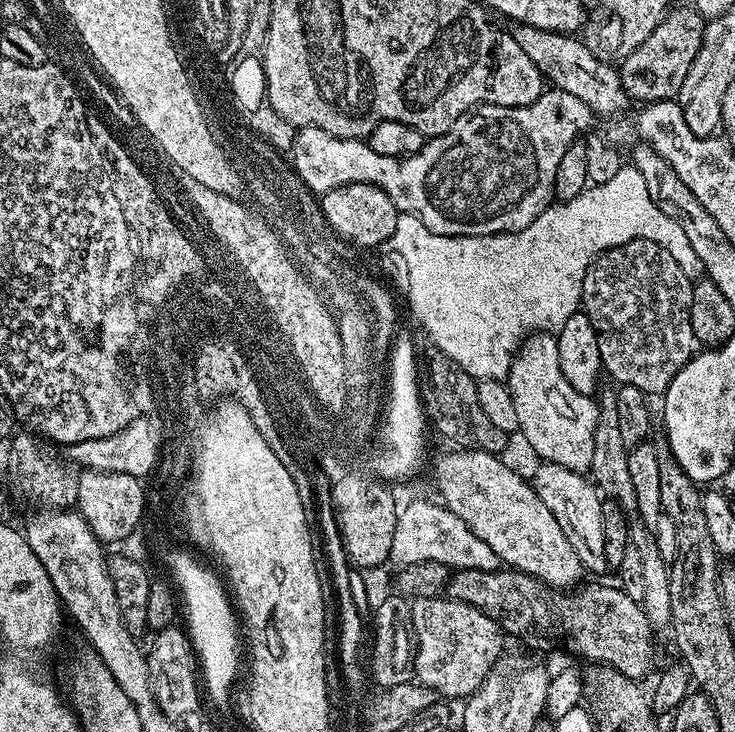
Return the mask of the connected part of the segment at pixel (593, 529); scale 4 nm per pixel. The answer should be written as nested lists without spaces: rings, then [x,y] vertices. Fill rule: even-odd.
[[[549,464],[539,465],[536,477],[531,477],[530,483],[536,489],[538,498],[546,502],[546,510],[558,518],[558,526],[562,526],[562,534],[574,546],[574,554],[578,554],[580,563],[589,573],[609,571],[606,562],[606,534],[604,533],[604,504],[601,493],[587,475],[566,470],[566,466]]]

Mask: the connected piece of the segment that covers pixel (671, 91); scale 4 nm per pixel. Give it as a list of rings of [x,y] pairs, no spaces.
[[[673,7],[654,27],[654,32],[628,57],[619,61],[620,81],[633,101],[655,102],[679,97],[682,82],[686,82],[686,74],[690,74],[694,58],[698,58],[705,23],[705,17],[692,8]]]

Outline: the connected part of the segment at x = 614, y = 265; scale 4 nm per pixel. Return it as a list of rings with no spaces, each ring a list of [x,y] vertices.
[[[632,239],[622,246],[601,252],[583,276],[582,310],[591,320],[598,337],[598,350],[603,371],[617,381],[617,385],[630,385],[647,396],[663,395],[682,366],[694,355],[696,341],[691,322],[694,282],[687,269],[679,266],[665,247],[650,239]]]

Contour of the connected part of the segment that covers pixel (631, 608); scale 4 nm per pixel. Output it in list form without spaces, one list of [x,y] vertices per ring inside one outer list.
[[[455,569],[443,588],[443,595],[463,604],[473,604],[495,620],[509,637],[517,636],[544,648],[556,636],[556,628],[564,628],[568,644],[581,652],[588,662],[617,668],[629,680],[639,681],[652,668],[653,624],[643,607],[625,594],[619,586],[592,584],[577,596],[549,588],[530,574],[515,570]]]

